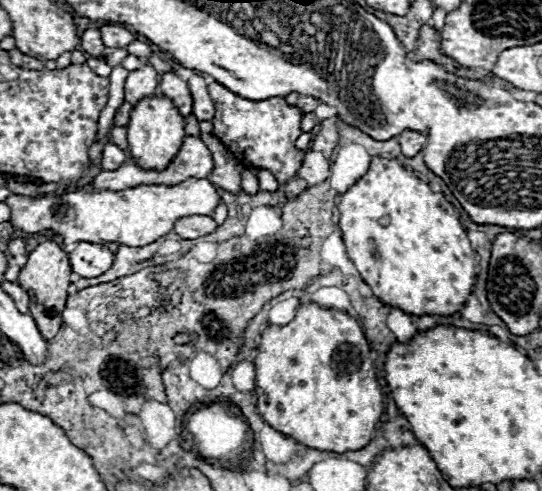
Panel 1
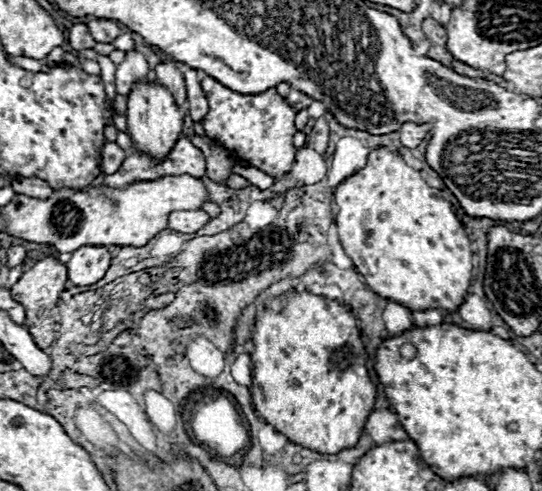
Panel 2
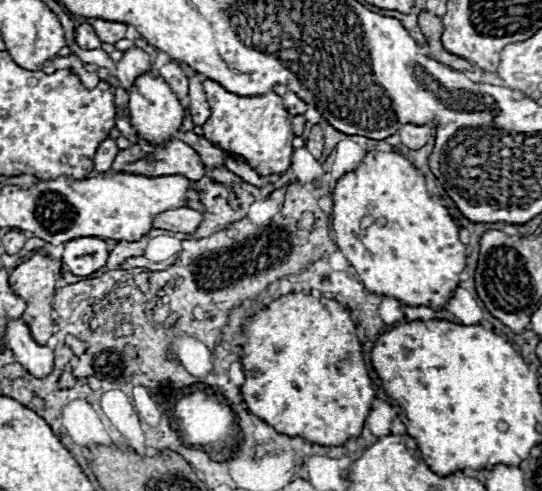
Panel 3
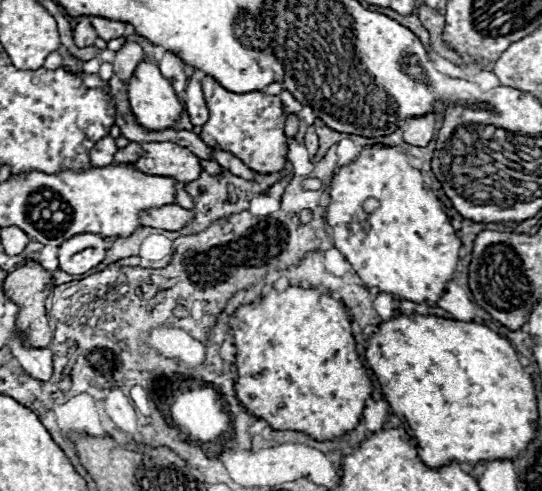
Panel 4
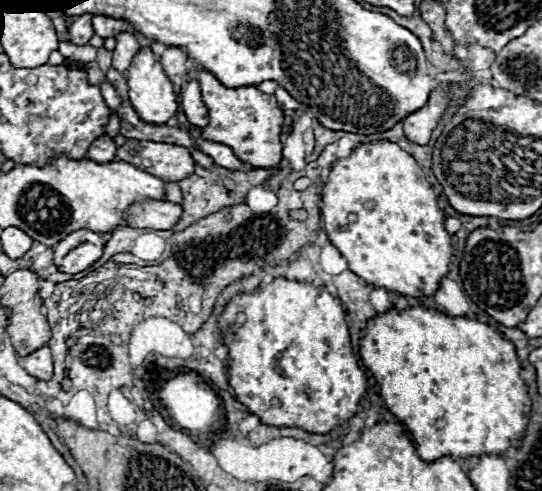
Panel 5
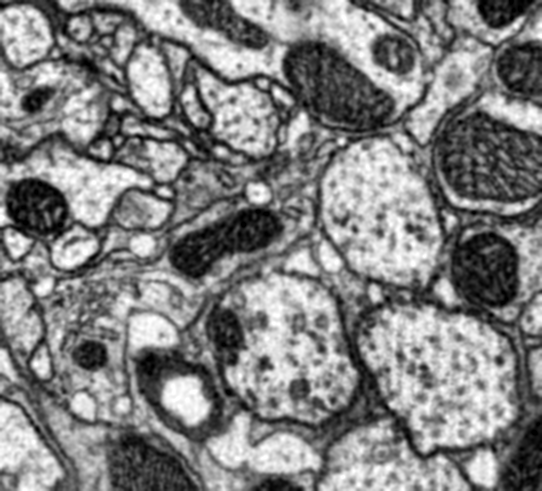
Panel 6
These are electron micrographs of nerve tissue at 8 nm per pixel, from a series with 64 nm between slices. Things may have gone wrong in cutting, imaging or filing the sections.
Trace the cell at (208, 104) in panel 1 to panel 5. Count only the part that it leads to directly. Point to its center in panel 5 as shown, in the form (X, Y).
(193, 105)

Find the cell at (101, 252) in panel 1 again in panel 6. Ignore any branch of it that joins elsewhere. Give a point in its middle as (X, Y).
(78, 246)

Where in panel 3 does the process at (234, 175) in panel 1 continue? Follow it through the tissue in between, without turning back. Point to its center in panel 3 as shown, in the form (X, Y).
(213, 157)

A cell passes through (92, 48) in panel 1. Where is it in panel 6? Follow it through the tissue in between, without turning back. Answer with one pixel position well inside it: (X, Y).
(79, 28)

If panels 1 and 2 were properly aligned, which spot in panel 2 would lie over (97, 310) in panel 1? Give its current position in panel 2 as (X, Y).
(95, 317)

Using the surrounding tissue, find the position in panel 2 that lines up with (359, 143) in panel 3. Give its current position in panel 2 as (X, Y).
(359, 139)

